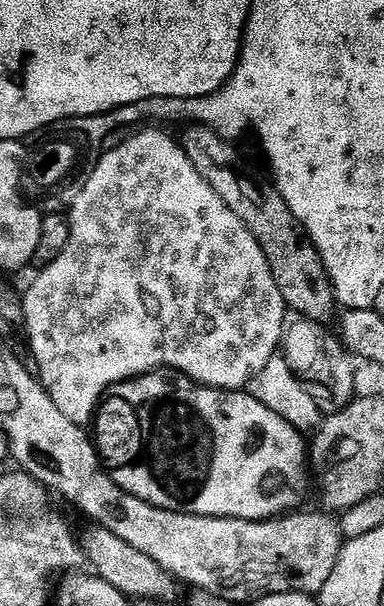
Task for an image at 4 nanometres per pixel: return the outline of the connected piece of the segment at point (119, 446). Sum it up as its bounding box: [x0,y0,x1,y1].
[93,369,309,521]

